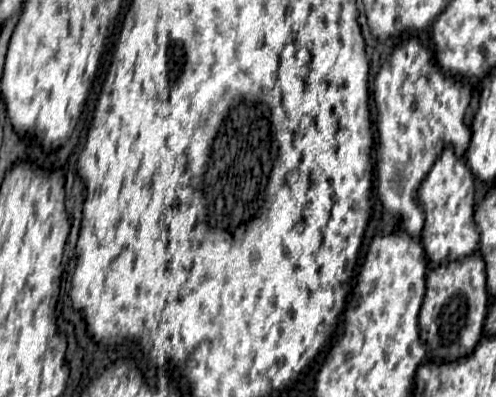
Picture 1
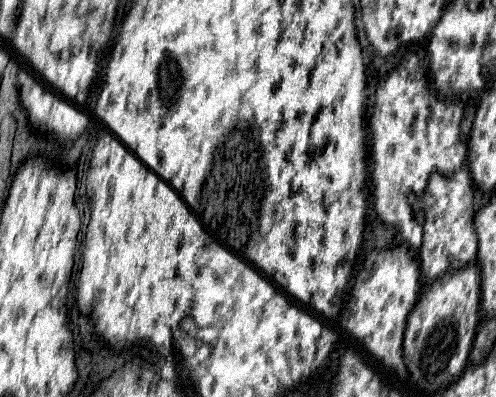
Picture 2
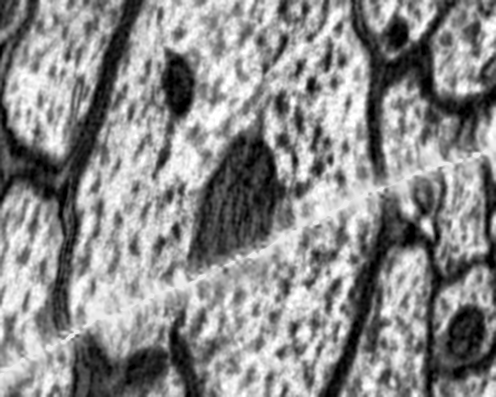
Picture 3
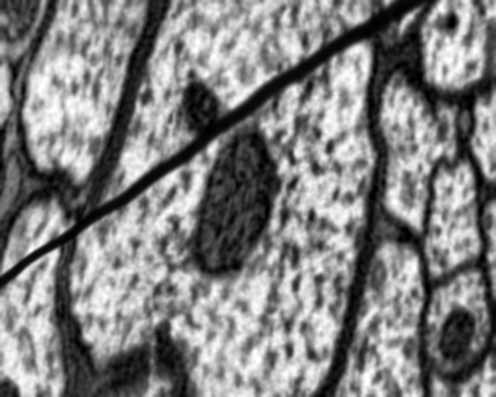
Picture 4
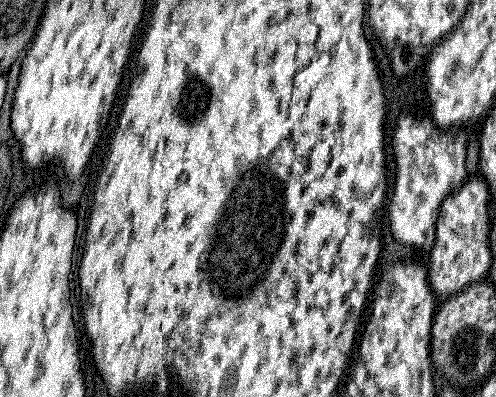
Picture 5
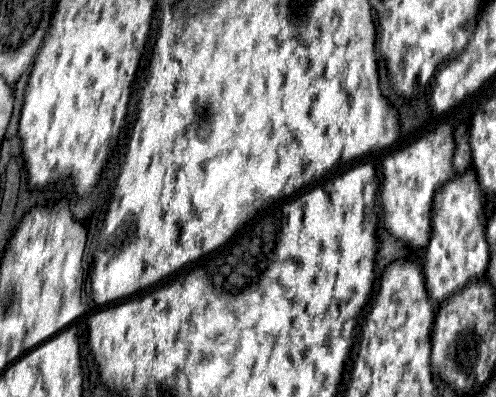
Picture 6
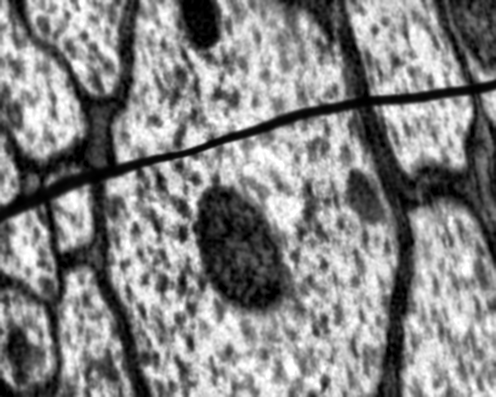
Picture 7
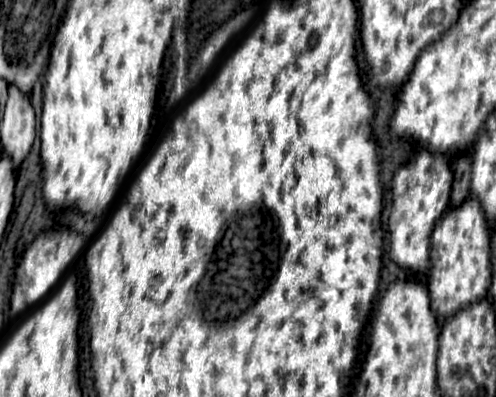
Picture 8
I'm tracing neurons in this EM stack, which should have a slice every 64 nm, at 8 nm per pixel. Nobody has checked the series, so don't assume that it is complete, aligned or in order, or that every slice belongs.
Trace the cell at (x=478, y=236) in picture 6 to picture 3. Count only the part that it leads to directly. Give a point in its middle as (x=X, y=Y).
(x=462, y=221)

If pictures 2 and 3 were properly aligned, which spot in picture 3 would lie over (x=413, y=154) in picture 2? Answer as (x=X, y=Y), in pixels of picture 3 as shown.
(x=413, y=151)

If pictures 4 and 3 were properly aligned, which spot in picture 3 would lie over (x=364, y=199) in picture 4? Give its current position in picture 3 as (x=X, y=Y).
(x=381, y=211)

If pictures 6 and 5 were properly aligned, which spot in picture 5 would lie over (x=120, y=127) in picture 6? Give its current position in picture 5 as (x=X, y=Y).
(x=114, y=117)

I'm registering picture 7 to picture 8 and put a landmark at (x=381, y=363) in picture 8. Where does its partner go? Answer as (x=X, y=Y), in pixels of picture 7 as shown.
(x=104, y=359)

